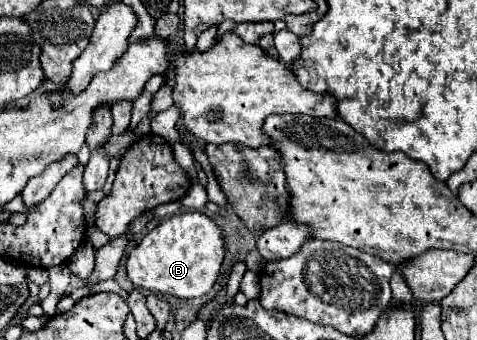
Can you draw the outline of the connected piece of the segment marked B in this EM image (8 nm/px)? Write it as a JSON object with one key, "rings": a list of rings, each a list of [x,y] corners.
{"rings":[[[186,212],[162,220],[136,244],[126,260],[126,272],[132,284],[152,294],[198,298],[212,290],[226,256],[222,228],[202,212]]]}

